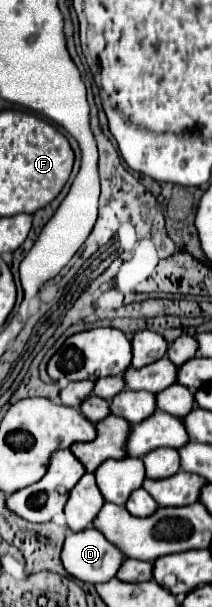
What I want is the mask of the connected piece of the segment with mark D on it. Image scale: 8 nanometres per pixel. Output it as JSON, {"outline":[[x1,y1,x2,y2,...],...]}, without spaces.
{"outline":[[94,527,70,533,62,547,62,563,68,575,84,583,110,581,124,555]]}

